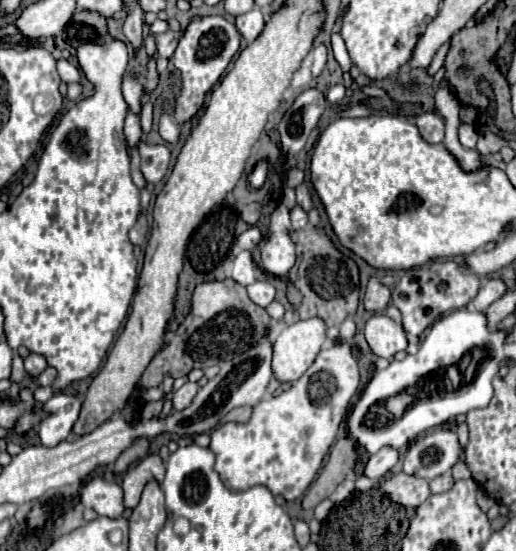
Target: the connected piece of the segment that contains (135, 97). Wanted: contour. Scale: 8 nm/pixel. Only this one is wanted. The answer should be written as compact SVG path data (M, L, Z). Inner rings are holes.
M128 73L122 79L122 93L124 93L126 103L130 105L130 111L140 113L140 93L142 93L142 85L138 81L134 81L132 75L128 75Z

